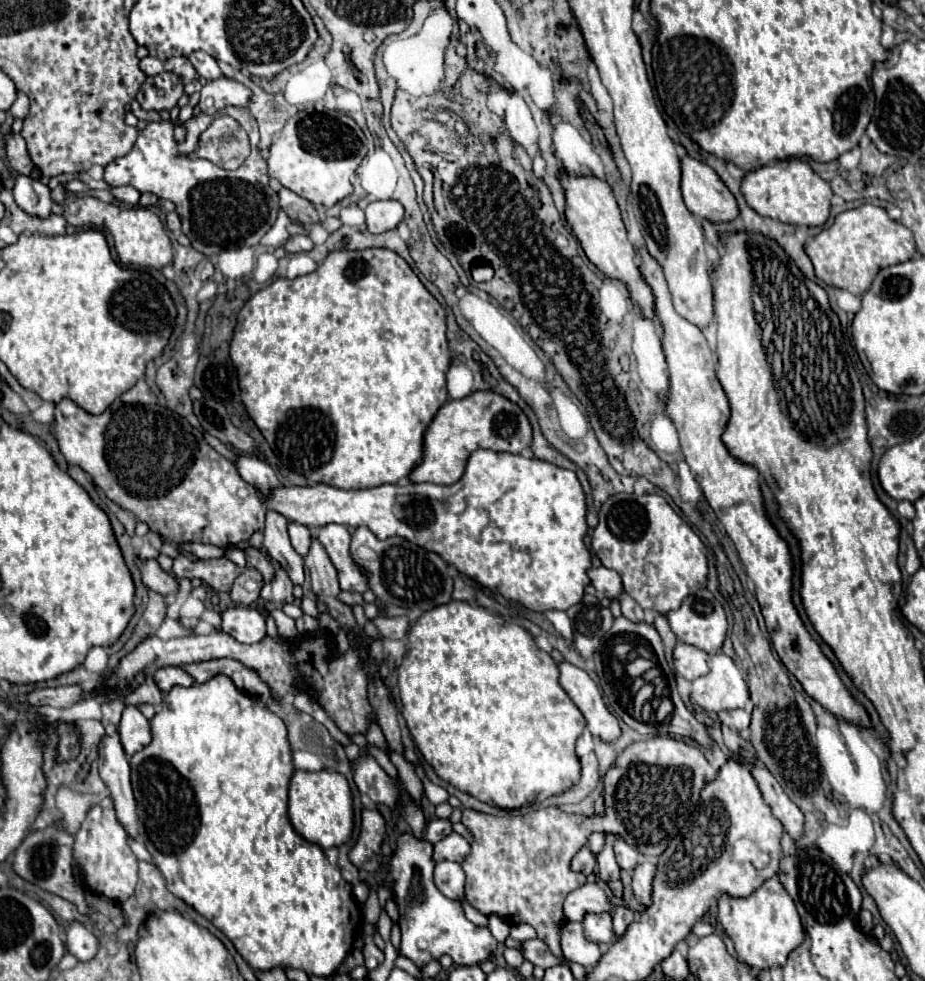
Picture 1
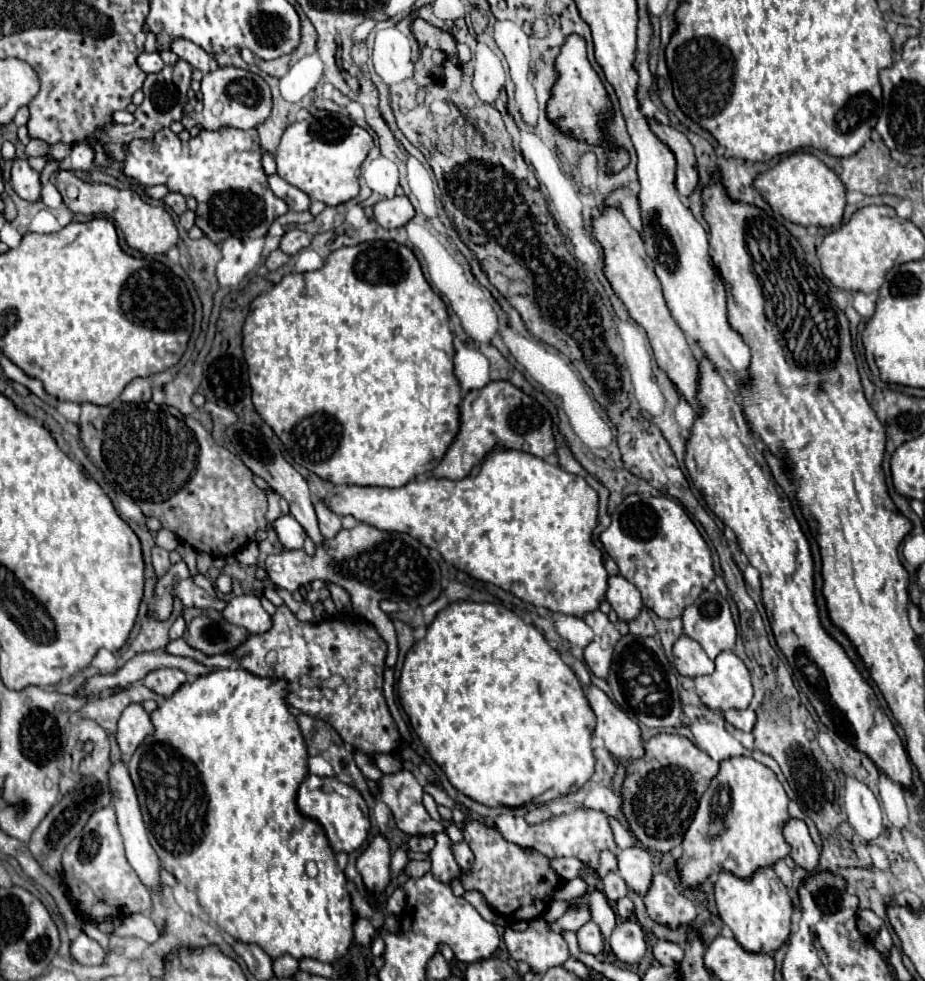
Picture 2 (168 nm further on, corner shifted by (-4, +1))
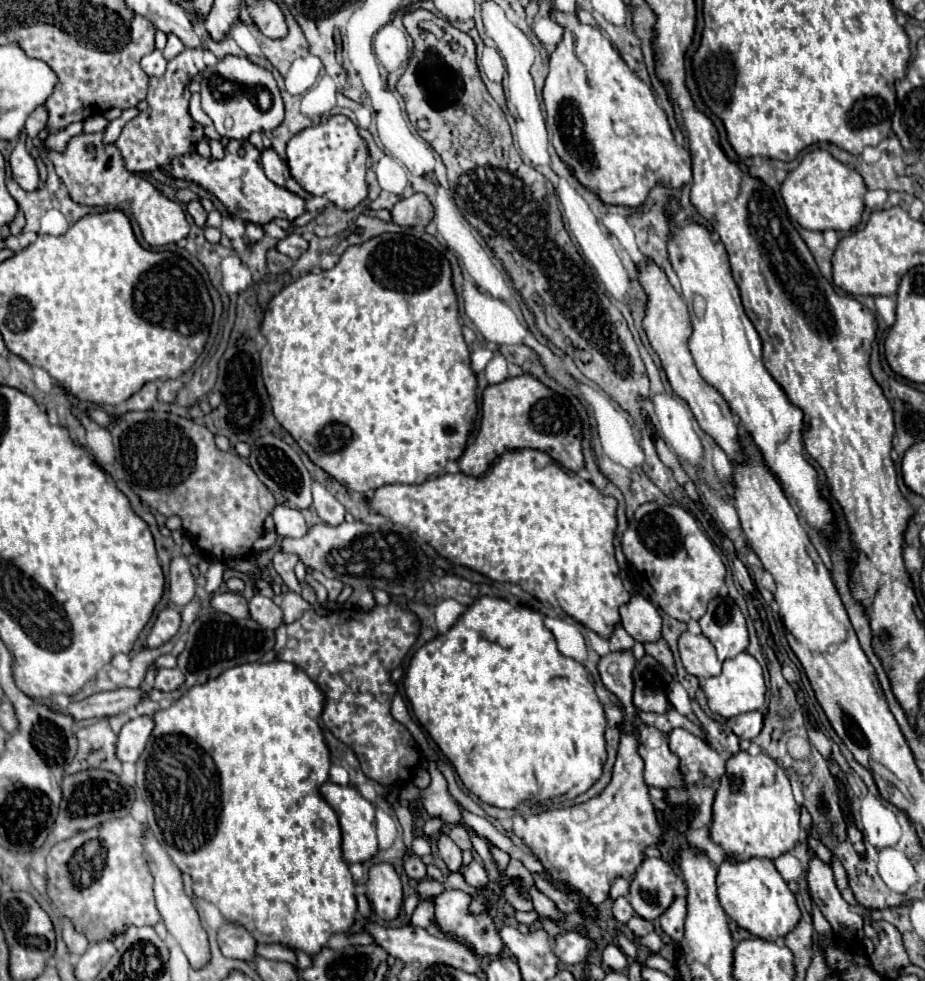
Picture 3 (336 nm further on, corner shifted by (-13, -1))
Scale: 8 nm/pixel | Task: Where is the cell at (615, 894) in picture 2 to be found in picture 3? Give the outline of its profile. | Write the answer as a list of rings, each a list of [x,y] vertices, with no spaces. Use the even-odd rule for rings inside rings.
[[[618,898],[618,900],[614,902],[614,906],[612,906],[612,912],[614,912],[614,918],[616,918],[620,924],[626,924],[626,922],[634,916],[632,906],[630,906],[630,902],[628,902],[626,898]]]

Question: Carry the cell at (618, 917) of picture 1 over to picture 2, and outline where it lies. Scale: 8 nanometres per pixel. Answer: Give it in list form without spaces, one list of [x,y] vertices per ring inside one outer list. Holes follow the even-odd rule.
[[[635,918],[621,920],[617,928],[613,930],[609,944],[615,952],[615,956],[627,964],[639,962],[645,954],[645,936]]]

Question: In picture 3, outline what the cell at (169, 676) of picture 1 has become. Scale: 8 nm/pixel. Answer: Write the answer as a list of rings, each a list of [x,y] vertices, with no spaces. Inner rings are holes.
[[[160,668],[156,674],[156,688],[164,692],[176,690],[180,684],[184,684],[184,674],[178,668]]]

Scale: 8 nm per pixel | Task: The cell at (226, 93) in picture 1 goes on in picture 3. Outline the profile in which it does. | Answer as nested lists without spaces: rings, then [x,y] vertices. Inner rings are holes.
[[[224,56],[214,68],[208,68],[202,74],[200,80],[200,96],[202,96],[202,110],[212,118],[214,128],[218,130],[220,136],[226,136],[228,139],[246,140],[252,132],[266,132],[276,128],[284,120],[284,104],[280,98],[280,90],[276,86],[276,80],[272,74],[250,62],[246,56]],[[256,88],[266,88],[272,94],[272,106],[270,110],[262,112],[256,104],[254,92]],[[233,120],[233,126],[227,128],[225,122]]]

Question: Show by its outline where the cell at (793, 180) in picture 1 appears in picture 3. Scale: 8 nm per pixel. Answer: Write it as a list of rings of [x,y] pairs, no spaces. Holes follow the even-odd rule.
[[[812,150],[804,156],[800,166],[788,174],[782,182],[782,198],[792,220],[806,230],[840,230],[848,232],[856,228],[864,212],[864,178],[846,164],[838,162],[828,150]]]

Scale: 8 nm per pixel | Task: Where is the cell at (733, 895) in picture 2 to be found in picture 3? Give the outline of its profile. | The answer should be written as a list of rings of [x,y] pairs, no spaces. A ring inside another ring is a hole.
[[[766,858],[736,860],[736,862],[724,860],[718,868],[716,886],[718,886],[718,900],[724,912],[758,938],[774,942],[780,936],[786,936],[800,920],[800,908],[796,904],[792,890],[788,888],[776,866]]]

